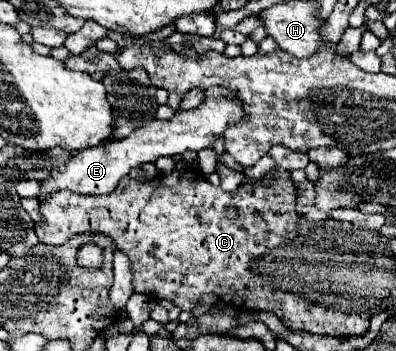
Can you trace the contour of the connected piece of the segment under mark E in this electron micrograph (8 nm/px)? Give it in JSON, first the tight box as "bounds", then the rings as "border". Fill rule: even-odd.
{"bounds":[38,97,244,201],"border":[[[232,97],[232,99],[204,99],[200,107],[190,109],[190,111],[178,111],[166,121],[150,121],[144,127],[138,127],[136,131],[130,133],[130,137],[114,139],[110,143],[104,143],[100,147],[84,149],[72,155],[72,159],[64,165],[58,165],[50,171],[50,175],[40,183],[40,193],[38,201],[46,199],[48,195],[56,191],[72,191],[80,195],[108,195],[116,189],[118,181],[130,173],[130,169],[140,167],[148,161],[156,161],[158,157],[172,157],[184,151],[200,151],[206,147],[212,147],[218,135],[226,131],[226,125],[230,121],[238,121],[244,117],[242,103]]]}

